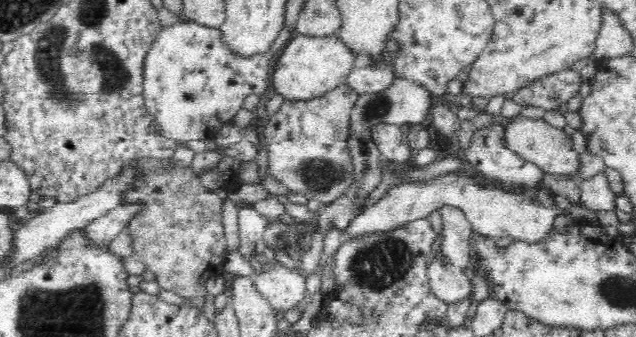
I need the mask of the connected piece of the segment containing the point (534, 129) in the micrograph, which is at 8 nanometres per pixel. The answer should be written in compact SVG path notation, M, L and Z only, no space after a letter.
M523 116L514 117L504 128L508 148L519 153L524 160L534 162L545 172L579 179L580 171L584 169L582 156L572 149L572 139L564 130L551 126L544 120L534 121Z

